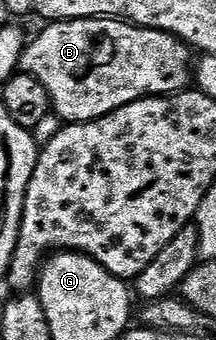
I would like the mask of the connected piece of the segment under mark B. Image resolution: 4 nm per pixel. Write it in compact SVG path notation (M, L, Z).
M92 16L88 20L57 20L45 23L45 28L36 37L29 39L24 45L24 52L20 55L20 68L28 75L38 78L46 86L55 115L61 116L61 121L73 124L85 124L88 120L100 120L106 114L126 106L130 102L140 100L144 96L170 96L174 92L191 89L194 84L194 52L188 44L169 32L160 32L157 28L141 28L139 24L131 23L123 18L101 18Z

